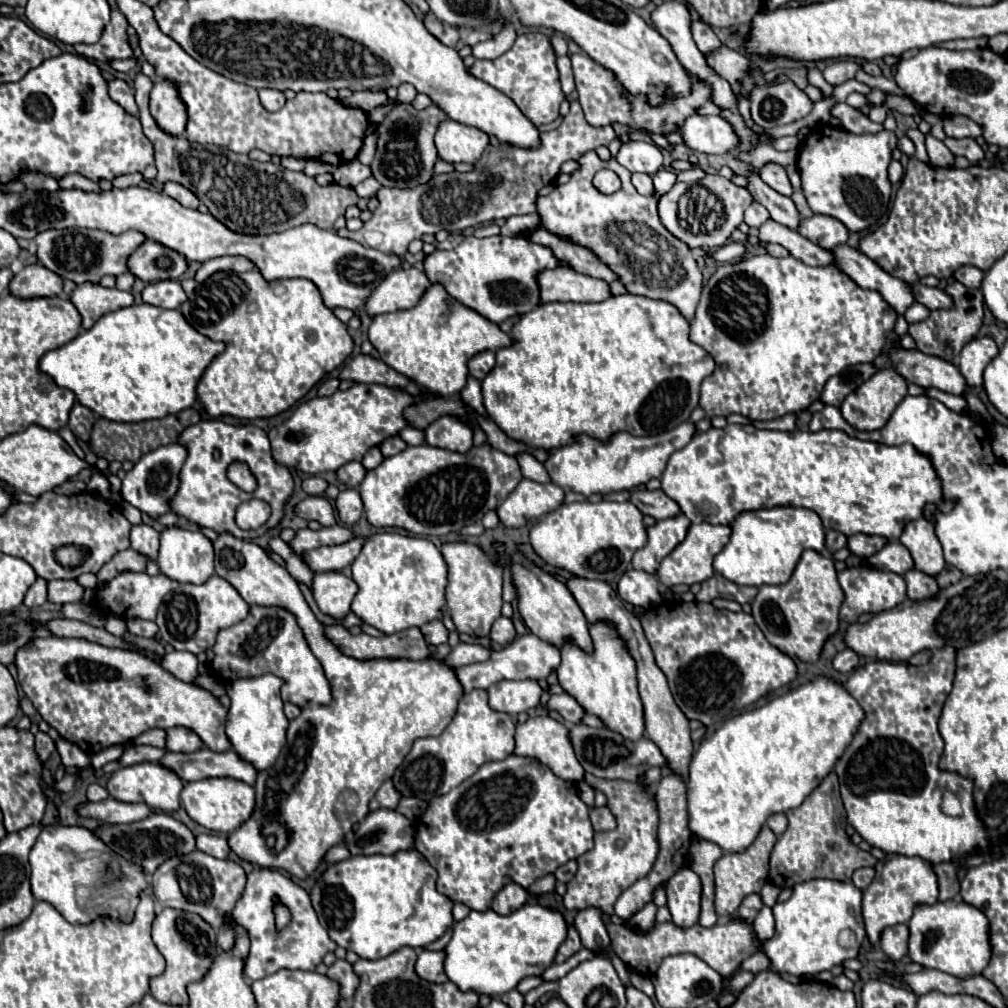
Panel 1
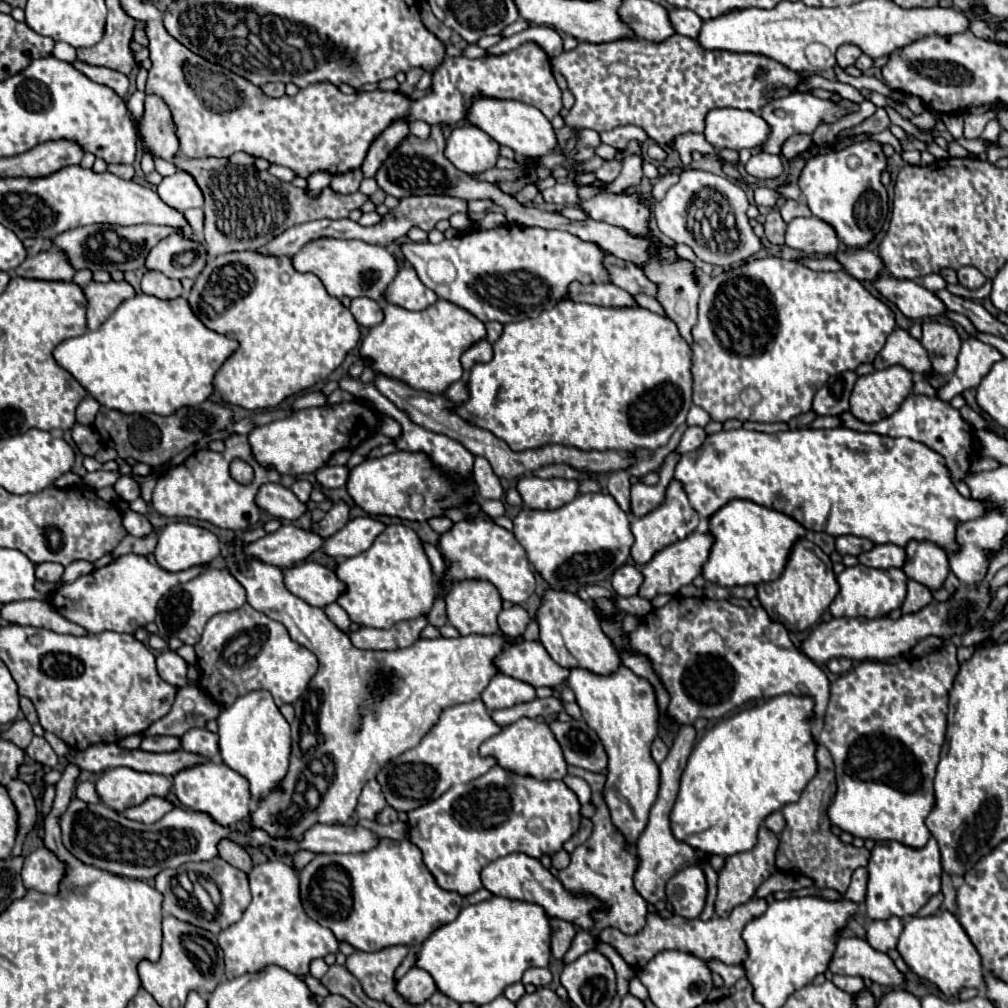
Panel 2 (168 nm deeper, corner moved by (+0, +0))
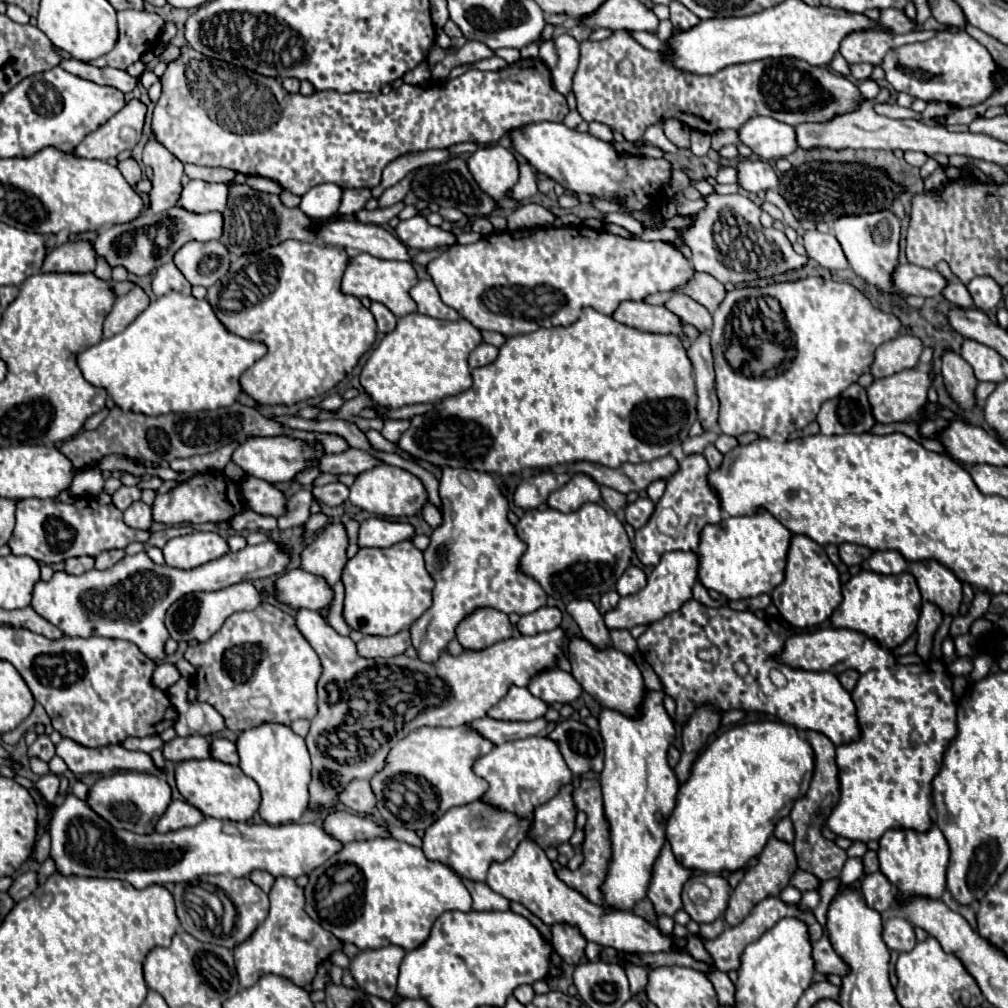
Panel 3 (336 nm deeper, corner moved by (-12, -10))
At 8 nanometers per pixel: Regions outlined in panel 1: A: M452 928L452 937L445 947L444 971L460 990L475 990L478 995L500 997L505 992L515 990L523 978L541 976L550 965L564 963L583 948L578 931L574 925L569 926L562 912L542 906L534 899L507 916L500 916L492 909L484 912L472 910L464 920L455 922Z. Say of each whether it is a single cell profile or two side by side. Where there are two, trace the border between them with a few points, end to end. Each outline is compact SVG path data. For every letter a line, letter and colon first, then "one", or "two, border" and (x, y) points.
A: two, border (569, 926), (564, 941), (555, 953), (555, 962)

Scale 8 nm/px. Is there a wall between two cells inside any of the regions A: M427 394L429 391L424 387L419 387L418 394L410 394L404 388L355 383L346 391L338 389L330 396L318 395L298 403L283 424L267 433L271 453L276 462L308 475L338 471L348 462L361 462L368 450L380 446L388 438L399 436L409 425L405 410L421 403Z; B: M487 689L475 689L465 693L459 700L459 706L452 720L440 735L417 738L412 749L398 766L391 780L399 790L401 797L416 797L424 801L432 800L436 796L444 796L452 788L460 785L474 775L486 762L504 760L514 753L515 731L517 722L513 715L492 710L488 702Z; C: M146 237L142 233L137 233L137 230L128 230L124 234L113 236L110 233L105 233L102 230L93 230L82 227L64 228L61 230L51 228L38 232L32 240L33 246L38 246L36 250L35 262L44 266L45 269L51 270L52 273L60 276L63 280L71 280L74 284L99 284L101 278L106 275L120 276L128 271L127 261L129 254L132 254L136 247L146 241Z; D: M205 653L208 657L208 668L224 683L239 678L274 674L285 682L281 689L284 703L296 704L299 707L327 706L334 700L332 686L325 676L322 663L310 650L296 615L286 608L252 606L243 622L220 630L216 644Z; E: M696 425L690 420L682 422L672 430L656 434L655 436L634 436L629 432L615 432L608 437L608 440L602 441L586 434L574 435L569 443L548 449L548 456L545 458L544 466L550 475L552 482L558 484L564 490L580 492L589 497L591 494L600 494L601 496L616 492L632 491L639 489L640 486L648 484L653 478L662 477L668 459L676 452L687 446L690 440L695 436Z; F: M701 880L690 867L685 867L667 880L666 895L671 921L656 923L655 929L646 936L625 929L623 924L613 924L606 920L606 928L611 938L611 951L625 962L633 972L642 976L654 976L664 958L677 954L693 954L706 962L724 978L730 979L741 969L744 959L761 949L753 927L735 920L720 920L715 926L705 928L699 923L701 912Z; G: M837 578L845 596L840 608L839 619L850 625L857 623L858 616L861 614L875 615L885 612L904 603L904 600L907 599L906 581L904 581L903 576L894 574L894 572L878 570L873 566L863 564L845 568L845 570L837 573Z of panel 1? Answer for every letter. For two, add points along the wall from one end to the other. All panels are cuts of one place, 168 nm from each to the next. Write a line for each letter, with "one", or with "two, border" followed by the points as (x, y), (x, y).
A: one
B: one
C: one
D: one
E: one
F: two, border (671, 921), (681, 927), (688, 927), (696, 922), (698, 923)
G: one

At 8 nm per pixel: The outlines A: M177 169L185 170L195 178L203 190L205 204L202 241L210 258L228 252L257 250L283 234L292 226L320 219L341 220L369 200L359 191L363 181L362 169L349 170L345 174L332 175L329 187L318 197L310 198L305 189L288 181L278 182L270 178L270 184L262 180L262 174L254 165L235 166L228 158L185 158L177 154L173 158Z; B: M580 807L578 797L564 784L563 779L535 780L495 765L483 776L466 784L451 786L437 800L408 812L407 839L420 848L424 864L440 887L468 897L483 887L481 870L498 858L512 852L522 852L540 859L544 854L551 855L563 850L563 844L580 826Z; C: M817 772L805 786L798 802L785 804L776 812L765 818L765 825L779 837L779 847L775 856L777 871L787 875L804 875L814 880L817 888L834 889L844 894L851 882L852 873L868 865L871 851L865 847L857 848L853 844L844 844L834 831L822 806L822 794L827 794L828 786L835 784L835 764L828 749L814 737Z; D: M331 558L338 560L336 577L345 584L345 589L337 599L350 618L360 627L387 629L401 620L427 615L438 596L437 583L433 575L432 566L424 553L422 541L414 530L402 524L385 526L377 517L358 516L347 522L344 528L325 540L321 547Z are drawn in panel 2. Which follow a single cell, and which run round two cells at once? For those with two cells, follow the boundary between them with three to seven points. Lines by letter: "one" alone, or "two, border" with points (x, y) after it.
A: two, border (328, 187), (338, 193), (358, 191)
B: one
C: two, border (781, 810), (785, 825), (778, 836)
D: two, border (387, 526), (365, 550), (349, 557), (339, 558)

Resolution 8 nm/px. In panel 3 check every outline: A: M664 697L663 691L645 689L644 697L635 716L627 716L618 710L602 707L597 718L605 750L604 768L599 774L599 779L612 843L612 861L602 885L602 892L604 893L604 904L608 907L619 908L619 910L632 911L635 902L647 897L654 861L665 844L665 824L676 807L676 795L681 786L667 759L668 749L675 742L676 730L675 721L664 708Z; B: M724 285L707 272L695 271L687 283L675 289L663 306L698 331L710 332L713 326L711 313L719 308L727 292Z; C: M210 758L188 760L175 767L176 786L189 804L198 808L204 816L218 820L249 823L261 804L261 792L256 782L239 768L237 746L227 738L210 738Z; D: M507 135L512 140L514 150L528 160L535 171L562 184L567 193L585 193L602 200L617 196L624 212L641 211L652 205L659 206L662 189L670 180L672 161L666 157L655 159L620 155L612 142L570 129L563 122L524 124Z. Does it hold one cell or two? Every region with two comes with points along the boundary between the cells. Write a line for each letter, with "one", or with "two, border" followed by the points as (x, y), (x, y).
A: one
B: two, border (674, 292), (680, 291), (689, 295), (711, 312)
C: two, border (210, 757), (224, 762), (238, 765)
D: one

